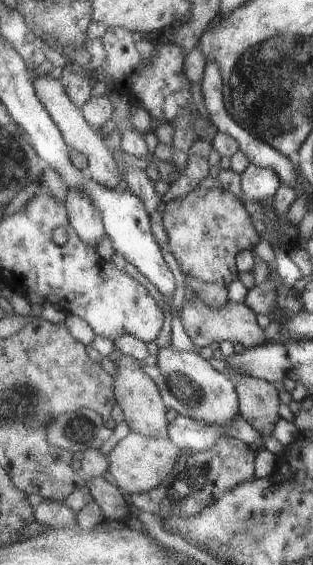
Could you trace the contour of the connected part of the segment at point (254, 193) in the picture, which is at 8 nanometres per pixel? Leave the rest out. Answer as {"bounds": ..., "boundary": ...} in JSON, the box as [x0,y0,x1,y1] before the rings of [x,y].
{"bounds":[242,162,283,203],"boundary":[[[253,162],[242,175],[248,199],[259,203],[265,198],[275,197],[283,183],[275,169],[265,168]]]}

